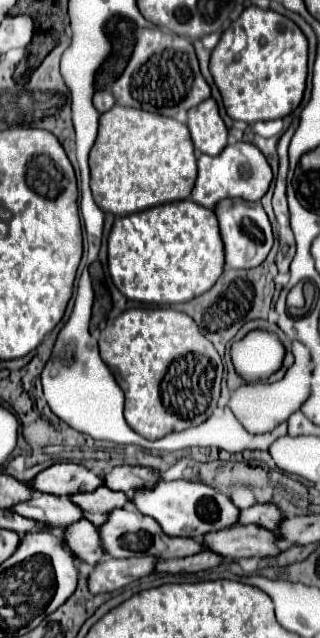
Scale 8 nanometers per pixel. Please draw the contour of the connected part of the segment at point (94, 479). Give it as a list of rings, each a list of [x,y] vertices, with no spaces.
[[[54,464],[46,470],[42,470],[34,480],[32,488],[46,492],[46,494],[56,494],[56,496],[70,496],[78,492],[92,492],[96,488],[104,486],[102,476],[88,470],[86,466],[80,464]]]

